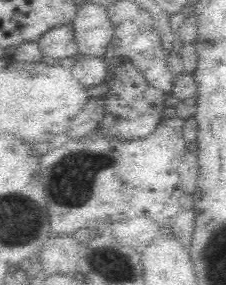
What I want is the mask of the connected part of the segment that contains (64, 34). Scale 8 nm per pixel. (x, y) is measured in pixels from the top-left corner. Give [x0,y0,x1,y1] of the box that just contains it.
[37,25,78,63]

